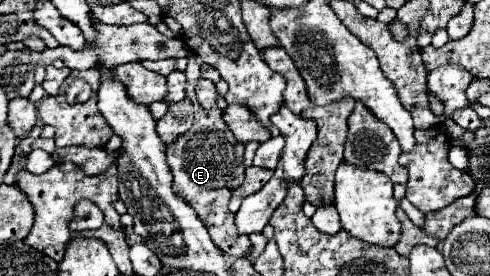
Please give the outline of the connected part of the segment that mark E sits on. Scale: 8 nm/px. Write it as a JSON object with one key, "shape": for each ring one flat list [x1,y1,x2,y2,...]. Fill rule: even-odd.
{"shape":[[200,108,194,116,192,128,182,134,176,142,168,144,166,150,170,170,174,174,174,190,186,198,186,202,198,212,200,220,208,228,212,242,230,256,248,256,250,240,246,234,240,234,234,224,234,214,228,212,228,200,232,192,242,184,244,178,244,146,234,140,234,134,222,120,222,110]]}

